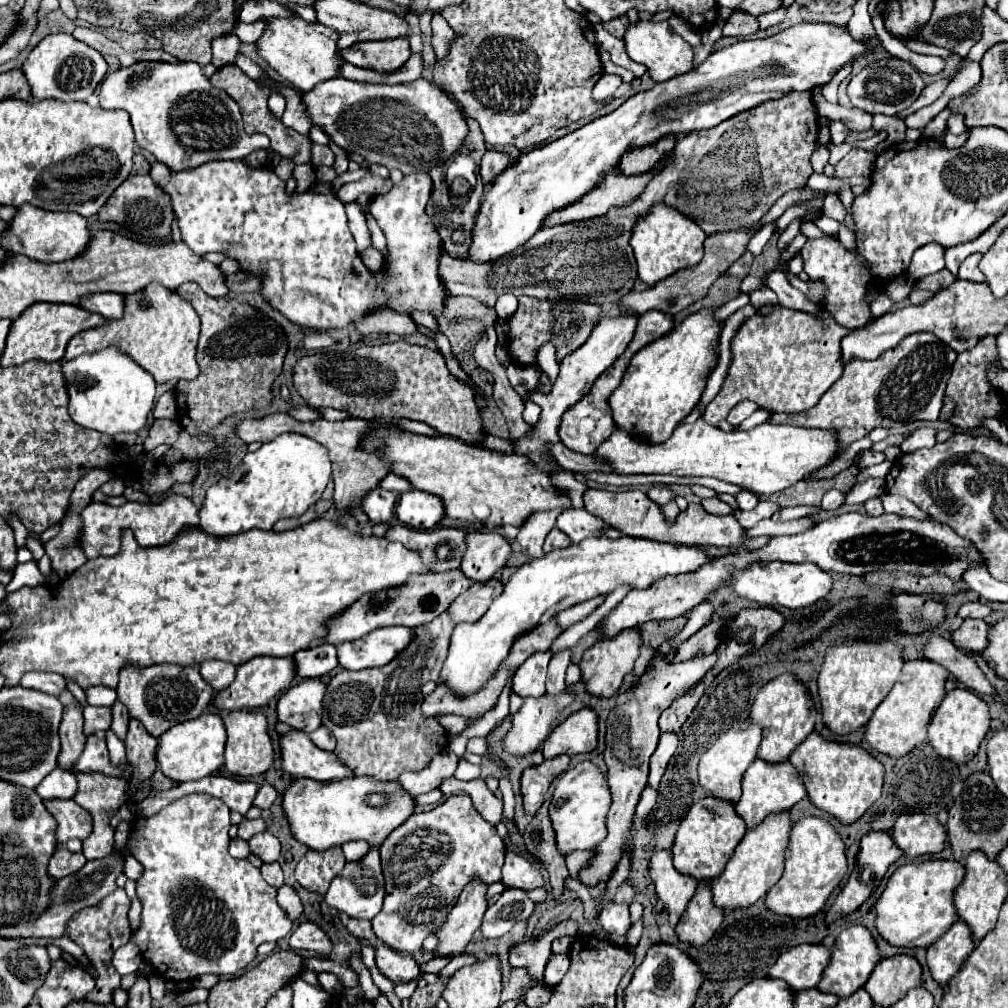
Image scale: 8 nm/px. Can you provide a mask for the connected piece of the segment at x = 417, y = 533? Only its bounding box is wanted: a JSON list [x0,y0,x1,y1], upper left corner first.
[386,524,466,572]

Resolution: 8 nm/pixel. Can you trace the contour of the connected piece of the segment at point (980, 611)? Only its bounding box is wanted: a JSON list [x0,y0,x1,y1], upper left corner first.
[958,602,992,618]

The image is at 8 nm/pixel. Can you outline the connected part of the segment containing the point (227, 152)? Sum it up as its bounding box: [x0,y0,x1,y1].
[100,62,270,172]

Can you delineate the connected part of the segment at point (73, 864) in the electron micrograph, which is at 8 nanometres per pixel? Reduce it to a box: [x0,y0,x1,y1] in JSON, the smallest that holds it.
[48,846,86,880]

